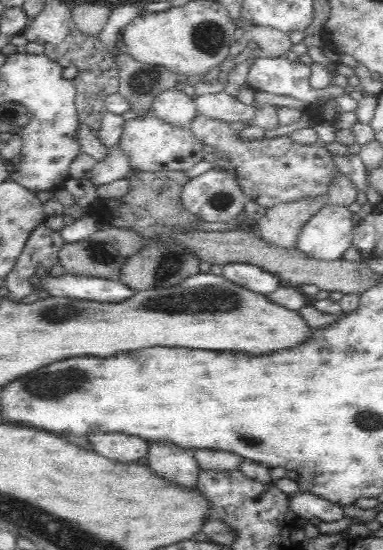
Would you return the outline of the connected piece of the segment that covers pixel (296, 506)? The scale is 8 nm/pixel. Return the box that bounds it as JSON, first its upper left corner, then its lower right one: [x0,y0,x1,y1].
[288,492,345,523]

